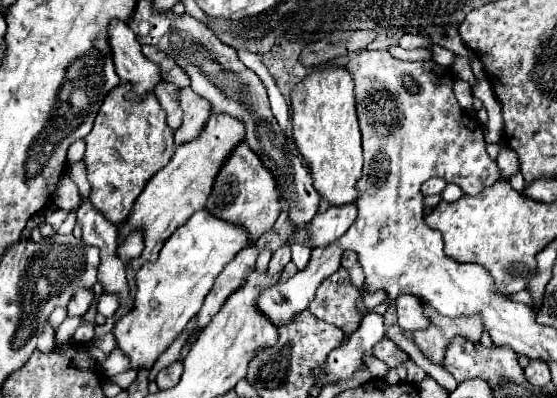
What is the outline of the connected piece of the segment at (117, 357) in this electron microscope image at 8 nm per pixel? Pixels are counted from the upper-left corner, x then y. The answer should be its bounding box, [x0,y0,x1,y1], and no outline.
[99,348,129,376]

